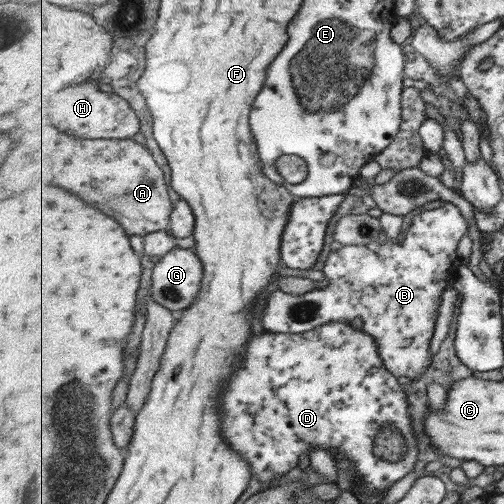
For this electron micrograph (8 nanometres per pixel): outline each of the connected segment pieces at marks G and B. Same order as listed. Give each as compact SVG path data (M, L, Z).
M178 247L160 257L160 261L152 270L151 296L169 310L189 309L198 300L204 285L205 268L199 259L195 250Z
M445 202L442 207L437 209L423 211L422 213L417 214L411 220L411 224L409 229L406 231L406 236L404 237L403 244L398 245L397 240L387 238L387 243L383 243L383 240L379 240L379 242L369 243L369 245L343 245L340 249L333 250L333 252L329 253L329 256L326 260L326 265L324 266L324 276L328 279L329 285L325 288L315 289L311 292L305 292L305 294L294 295L289 294L288 292L282 291L281 289L277 289L272 293L269 293L269 297L267 299L267 304L265 305L260 320L262 321L262 326L266 331L277 334L303 334L305 332L309 332L309 330L315 330L315 327L321 326L322 324L327 324L330 322L342 322L343 324L353 322L353 320L357 320L357 318L361 318L363 322L363 330L367 332L367 334L371 334L373 338L375 338L375 342L379 344L380 347L380 355L385 362L386 367L395 375L405 376L405 378L409 378L410 382L414 382L416 378L421 378L425 372L427 372L427 368L431 366L431 362L433 360L432 352L431 352L431 340L434 338L434 333L436 330L436 322L437 322L437 314L439 314L439 308L441 305L441 296L447 288L451 288L451 282L457 276L459 272L459 268L461 268L462 260L459 258L459 254L457 254L457 248L459 248L459 242L461 242L461 238L467 235L468 224L467 220L465 220L465 216L461 214L461 210L455 203Z

